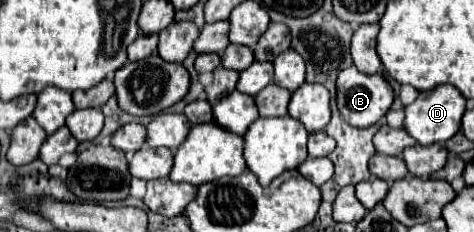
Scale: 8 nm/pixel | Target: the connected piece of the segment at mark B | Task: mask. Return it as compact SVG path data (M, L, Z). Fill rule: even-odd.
M355 66L341 70L337 78L337 106L345 122L357 128L369 128L377 124L393 104L393 88L381 74L363 74Z

